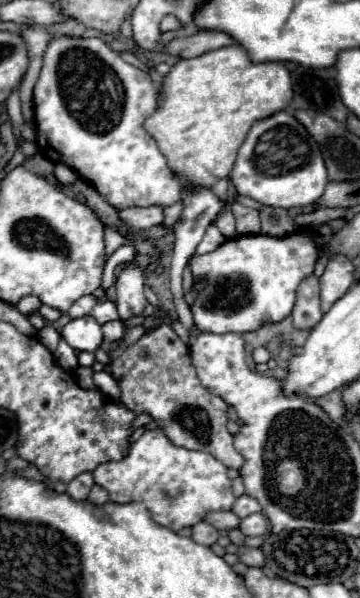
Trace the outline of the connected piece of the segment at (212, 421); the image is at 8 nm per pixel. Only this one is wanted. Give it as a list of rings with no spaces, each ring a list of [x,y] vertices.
[[[162,323],[152,333],[128,345],[124,353],[112,361],[110,373],[120,385],[120,401],[124,407],[134,415],[148,413],[174,445],[206,451],[232,469],[242,467],[244,459],[240,459],[232,447],[232,435],[226,429],[228,405],[200,385],[186,343],[168,323]]]

